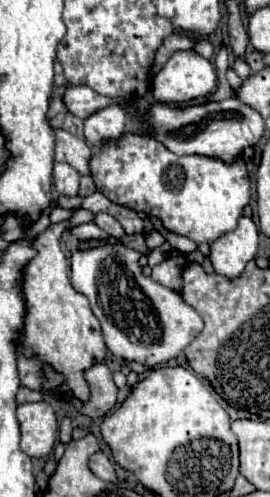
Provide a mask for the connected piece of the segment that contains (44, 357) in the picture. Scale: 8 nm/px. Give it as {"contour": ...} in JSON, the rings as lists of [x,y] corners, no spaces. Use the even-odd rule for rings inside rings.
{"contour":[[[78,209],[74,217],[64,223],[50,225],[40,237],[34,239],[34,247],[38,255],[26,265],[24,279],[24,295],[26,295],[26,327],[22,333],[22,351],[18,353],[18,373],[20,381],[28,389],[46,391],[48,395],[70,401],[78,399],[86,403],[90,399],[90,385],[84,373],[102,363],[106,357],[106,343],[102,335],[100,321],[90,309],[88,297],[78,293],[68,279],[68,261],[60,249],[60,235],[80,221],[92,221],[94,213]],[[50,365],[56,373],[64,375],[62,385],[48,391],[44,389],[44,367]]]}

